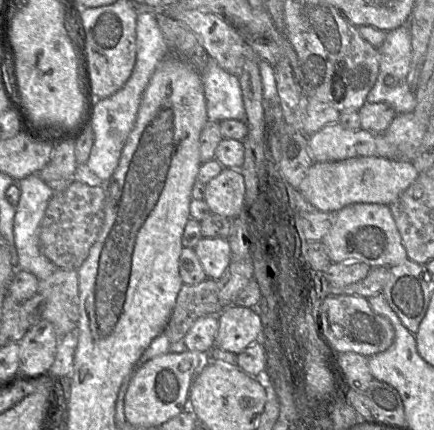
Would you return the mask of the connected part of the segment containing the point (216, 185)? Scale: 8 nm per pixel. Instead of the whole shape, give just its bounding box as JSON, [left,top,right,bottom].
[205,167,245,219]

